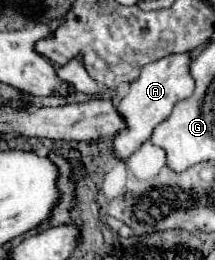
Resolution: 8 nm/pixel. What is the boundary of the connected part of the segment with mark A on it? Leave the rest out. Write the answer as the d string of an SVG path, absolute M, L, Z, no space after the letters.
M173 54L141 68L139 78L129 84L127 96L117 104L117 112L123 118L125 128L119 130L111 140L111 152L115 158L127 160L131 154L135 154L151 138L155 126L169 118L175 102L185 100L193 94L195 82L189 76L189 60L189 54Z

